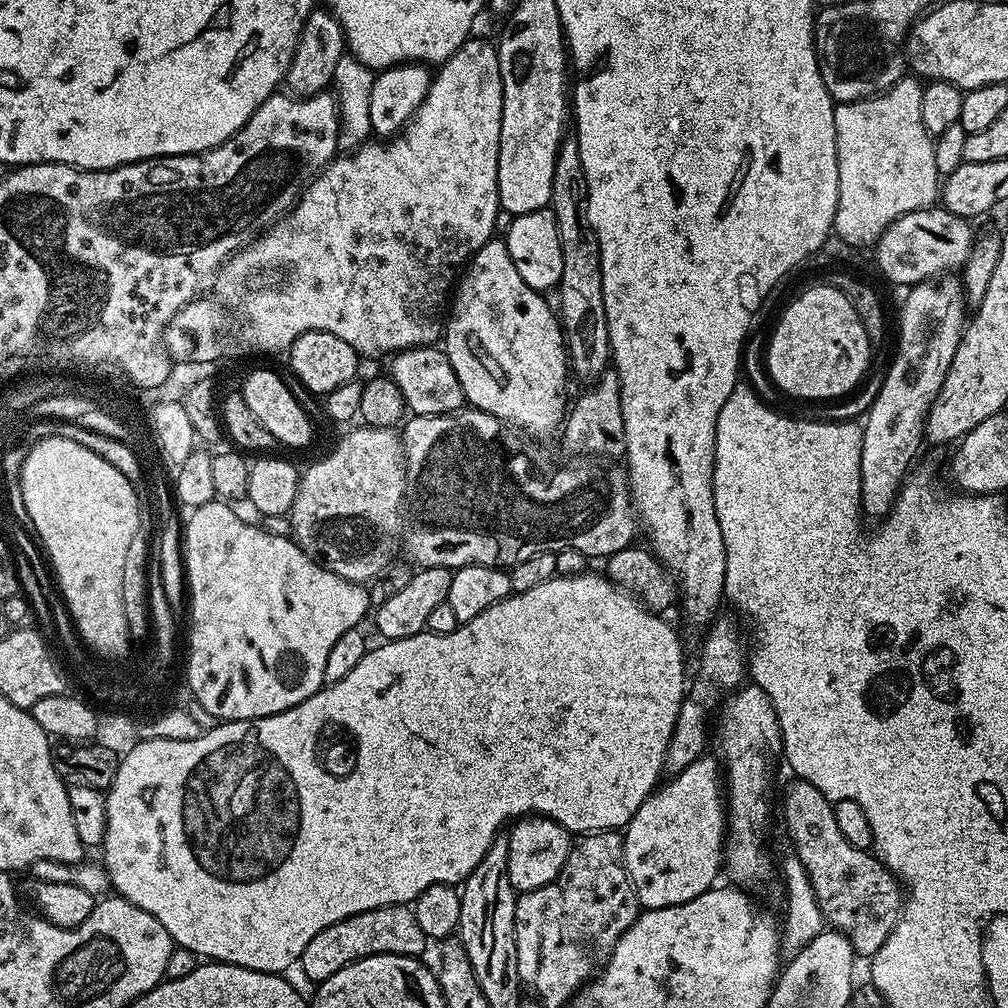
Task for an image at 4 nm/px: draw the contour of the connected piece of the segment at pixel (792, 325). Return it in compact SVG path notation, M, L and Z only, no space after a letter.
M831 283L808 288L788 304L768 344L768 372L784 392L804 400L832 400L844 396L868 368L868 335L854 314L854 306Z

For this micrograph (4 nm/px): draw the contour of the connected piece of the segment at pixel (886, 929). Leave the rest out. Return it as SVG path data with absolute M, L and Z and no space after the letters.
M799 778L793 779L788 793L784 796L784 828L792 839L791 851L800 860L813 888L817 906L829 929L840 932L850 942L857 957L871 958L882 950L882 942L892 933L900 909L904 907L905 897L902 895L902 885L881 860L876 859L869 849L855 848L846 842L842 830L838 830L838 822L834 819L833 801L827 800L810 782Z

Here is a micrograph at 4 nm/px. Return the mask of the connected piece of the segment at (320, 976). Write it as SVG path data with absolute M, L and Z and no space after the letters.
M391 904L354 914L342 922L334 922L334 926L326 926L322 934L314 934L314 938L310 938L310 946L302 950L298 968L301 968L312 982L319 982L362 958L382 954L423 957L424 948L429 944L428 936L422 934L422 929L418 927L418 918L414 918L411 907Z

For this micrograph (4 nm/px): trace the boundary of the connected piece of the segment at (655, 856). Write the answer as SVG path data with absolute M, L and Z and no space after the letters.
M705 754L699 760L686 766L682 774L671 777L667 782L661 783L653 791L647 800L638 806L634 818L630 818L627 828L623 829L624 838L624 868L632 880L632 889L636 892L636 899L639 900L641 909L665 908L666 906L678 906L682 902L690 902L690 898L698 898L698 894L707 892L709 888L717 883L716 875L721 875L724 862L724 850L726 847L726 796L722 791L722 768L715 755Z

